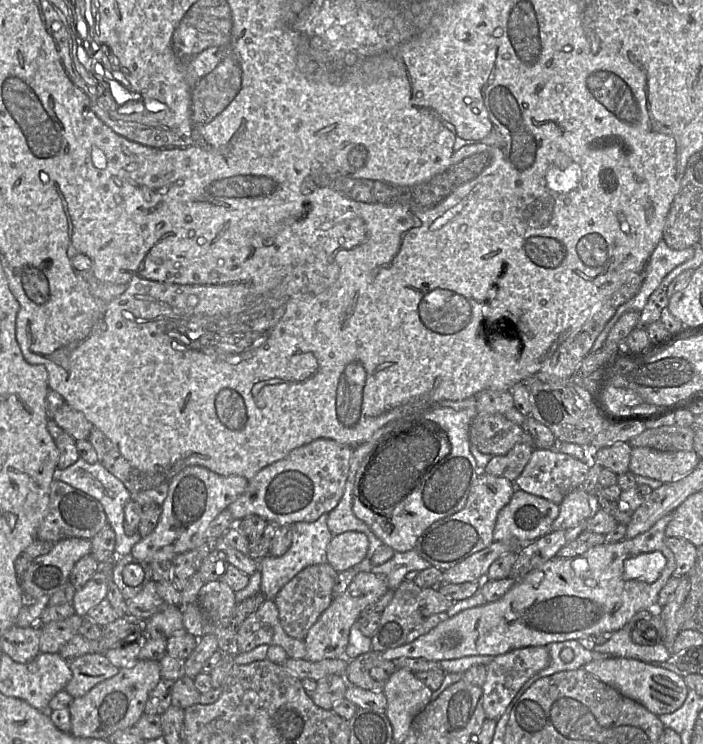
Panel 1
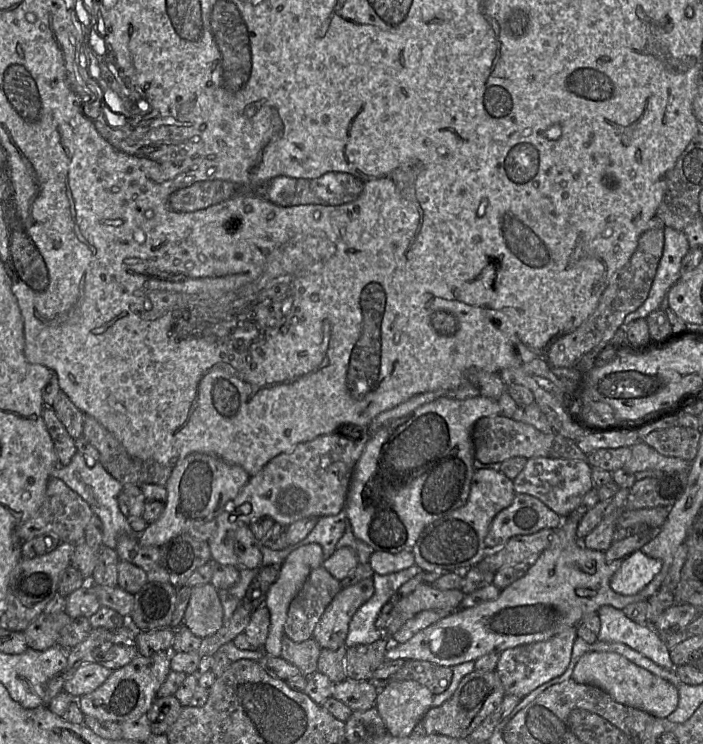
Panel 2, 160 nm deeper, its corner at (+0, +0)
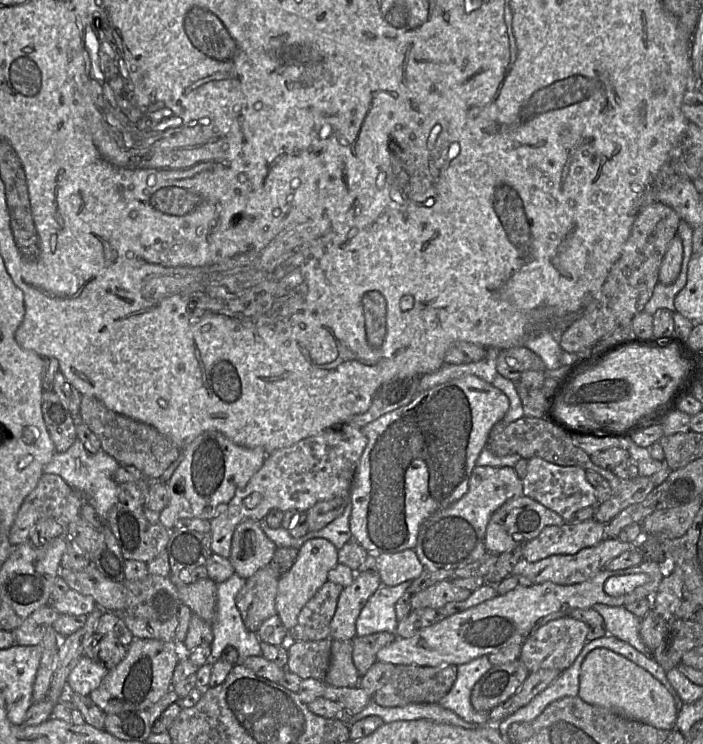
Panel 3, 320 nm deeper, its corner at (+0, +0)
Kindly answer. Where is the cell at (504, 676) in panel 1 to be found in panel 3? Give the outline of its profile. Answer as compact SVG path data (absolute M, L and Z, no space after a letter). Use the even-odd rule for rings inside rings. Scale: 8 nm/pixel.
M564 616L547 622L535 630L522 644L519 660L530 673L541 669L563 672L572 665L587 641L589 625L583 621Z

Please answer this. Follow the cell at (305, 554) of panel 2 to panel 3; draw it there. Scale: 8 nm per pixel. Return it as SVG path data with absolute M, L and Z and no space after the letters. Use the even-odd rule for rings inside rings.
M310 539L299 548L295 563L279 578L275 599L277 616L288 631L290 631L297 623L297 618L301 609L324 585L324 583L328 581L328 572L337 564L338 550L327 539Z

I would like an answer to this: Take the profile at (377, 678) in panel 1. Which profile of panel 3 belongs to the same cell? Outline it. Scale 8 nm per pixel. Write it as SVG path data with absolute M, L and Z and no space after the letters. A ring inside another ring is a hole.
M378 632L366 636L356 636L351 640L353 663L361 676L377 661L377 652L392 643L395 638L395 633Z

